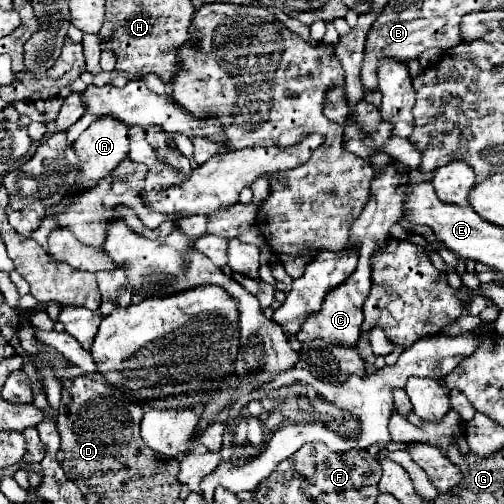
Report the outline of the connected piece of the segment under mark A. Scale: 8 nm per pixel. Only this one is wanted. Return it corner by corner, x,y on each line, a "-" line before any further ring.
101,116
99,120
95,120
95,124
91,124
91,128
87,128
75,140
73,146
75,146
75,152
77,152
79,160
81,160
81,176
77,178
77,184
73,186
73,190
95,186
99,178
107,176
111,170
117,168
117,164
129,152
129,136
127,136
127,132
129,132
129,128
121,120
115,120
113,116

